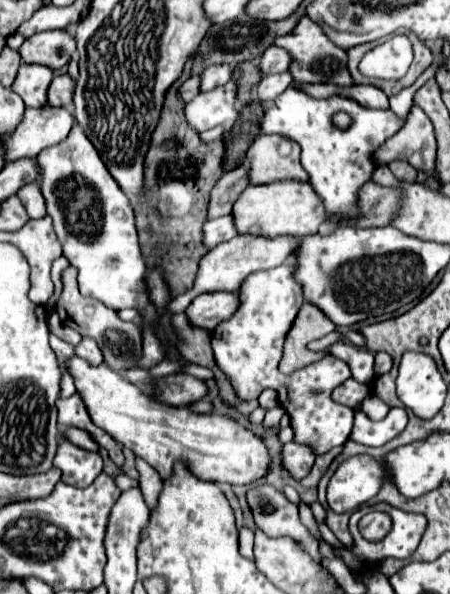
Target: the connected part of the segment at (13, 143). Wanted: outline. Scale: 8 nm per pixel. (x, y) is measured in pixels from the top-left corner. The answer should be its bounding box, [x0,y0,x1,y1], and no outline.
[6,107,74,161]

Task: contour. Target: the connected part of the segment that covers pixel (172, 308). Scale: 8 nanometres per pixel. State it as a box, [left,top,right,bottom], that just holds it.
[168,235,300,313]

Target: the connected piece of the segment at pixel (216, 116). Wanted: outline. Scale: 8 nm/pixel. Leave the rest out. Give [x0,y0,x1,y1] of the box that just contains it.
[186,81,244,131]

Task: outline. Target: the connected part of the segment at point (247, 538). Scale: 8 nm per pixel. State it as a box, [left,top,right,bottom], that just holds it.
[240,527,254,559]

